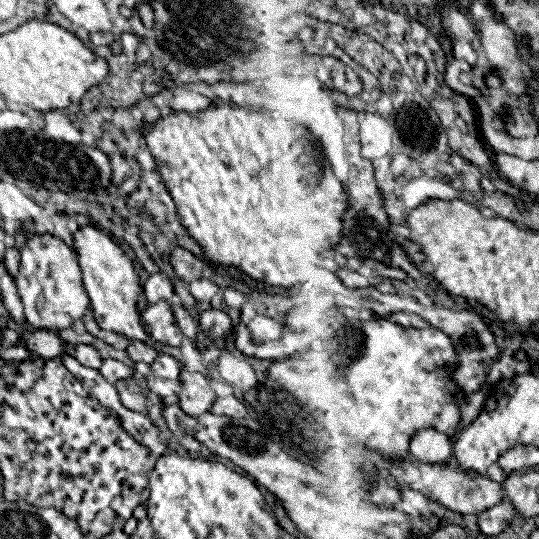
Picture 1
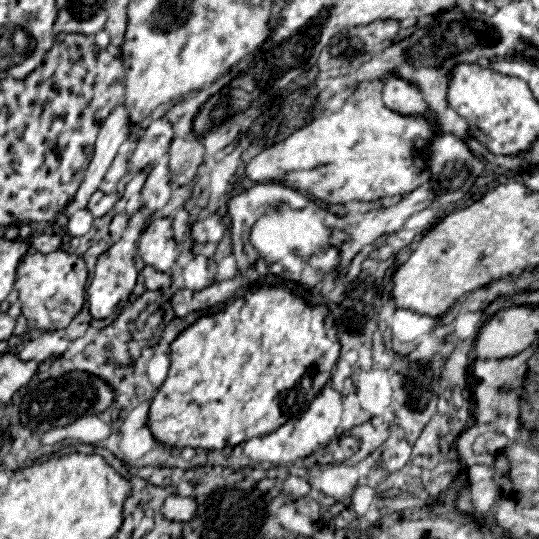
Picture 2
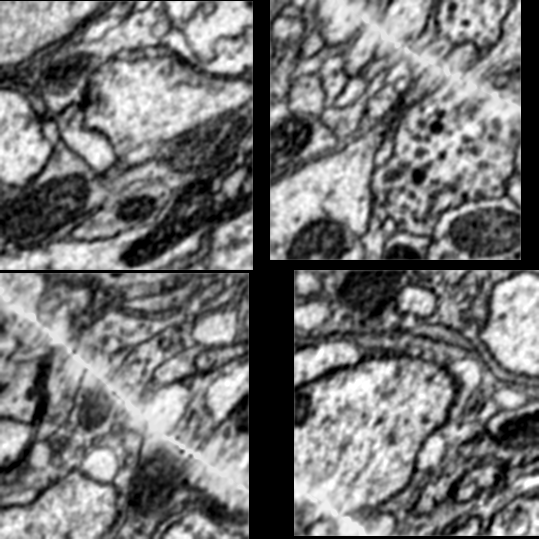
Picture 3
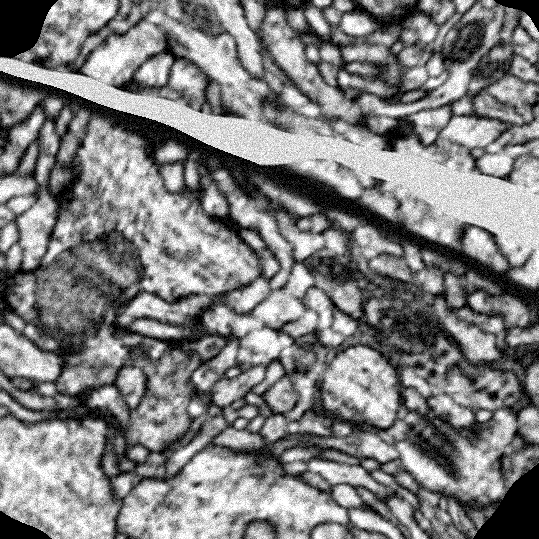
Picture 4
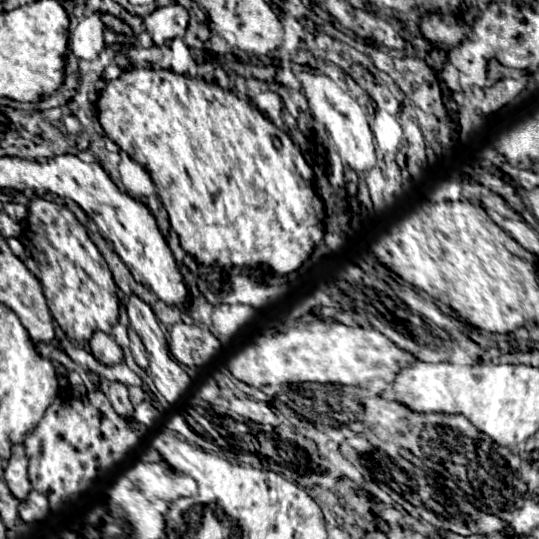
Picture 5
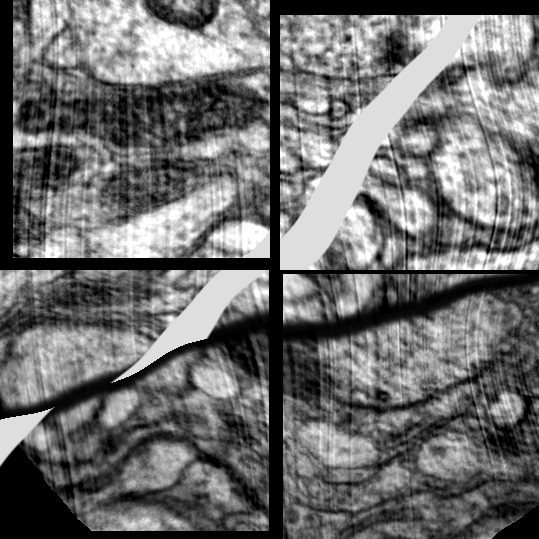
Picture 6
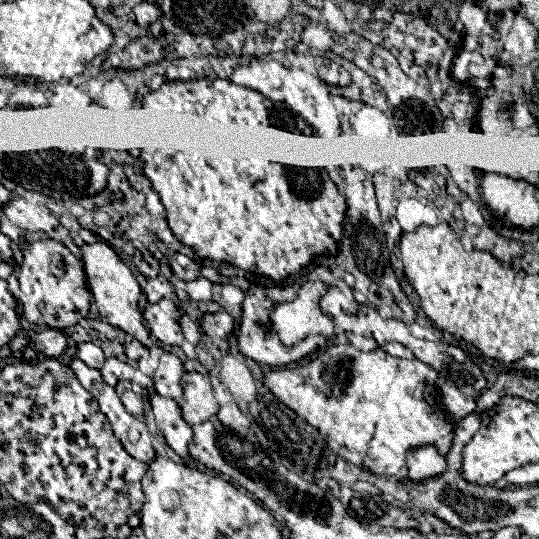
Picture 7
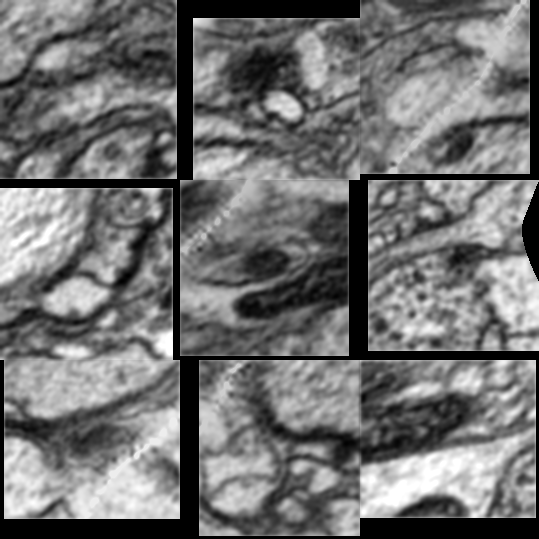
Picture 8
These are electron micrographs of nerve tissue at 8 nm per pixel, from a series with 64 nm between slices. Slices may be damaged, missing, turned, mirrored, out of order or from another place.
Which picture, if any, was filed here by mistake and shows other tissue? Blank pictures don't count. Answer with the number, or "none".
4

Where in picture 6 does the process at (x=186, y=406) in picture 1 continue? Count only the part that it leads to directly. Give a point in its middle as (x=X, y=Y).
(x=256, y=137)

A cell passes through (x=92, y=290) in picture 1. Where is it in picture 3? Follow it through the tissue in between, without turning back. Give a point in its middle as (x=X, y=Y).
(x=406, y=15)

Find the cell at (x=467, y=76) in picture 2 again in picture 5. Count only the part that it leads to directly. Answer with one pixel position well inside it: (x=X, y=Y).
(x=513, y=404)

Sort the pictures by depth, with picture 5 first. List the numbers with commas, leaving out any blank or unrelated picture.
5, 6, 8, 3, 2, 7, 1

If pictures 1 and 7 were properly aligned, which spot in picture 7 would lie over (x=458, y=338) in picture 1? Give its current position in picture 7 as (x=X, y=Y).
(x=451, y=370)

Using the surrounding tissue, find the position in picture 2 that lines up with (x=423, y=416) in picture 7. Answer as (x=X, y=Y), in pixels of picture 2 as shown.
(x=413, y=135)

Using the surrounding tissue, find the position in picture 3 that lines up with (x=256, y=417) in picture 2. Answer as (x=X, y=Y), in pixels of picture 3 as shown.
(x=332, y=394)

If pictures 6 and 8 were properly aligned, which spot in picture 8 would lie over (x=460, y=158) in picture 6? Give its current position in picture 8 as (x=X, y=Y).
(x=445, y=188)

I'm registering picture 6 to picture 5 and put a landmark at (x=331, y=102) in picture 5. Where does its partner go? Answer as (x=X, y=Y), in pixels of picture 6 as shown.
(x=357, y=452)

